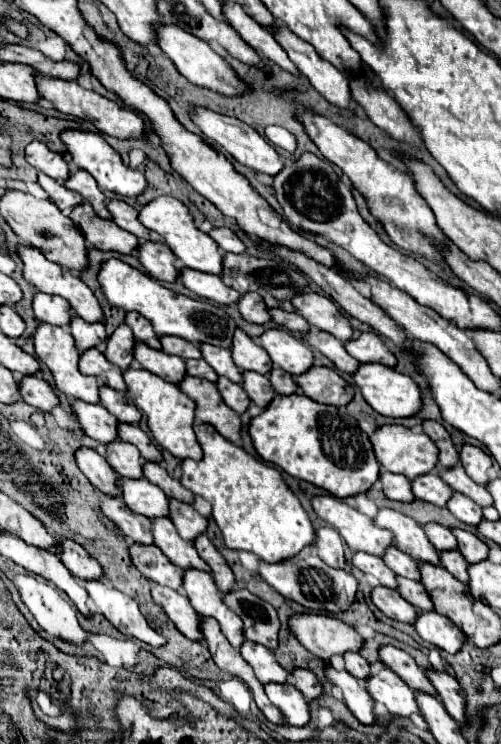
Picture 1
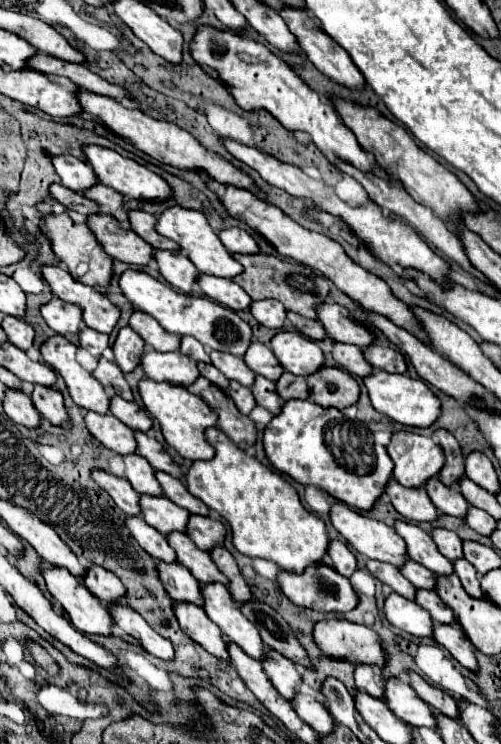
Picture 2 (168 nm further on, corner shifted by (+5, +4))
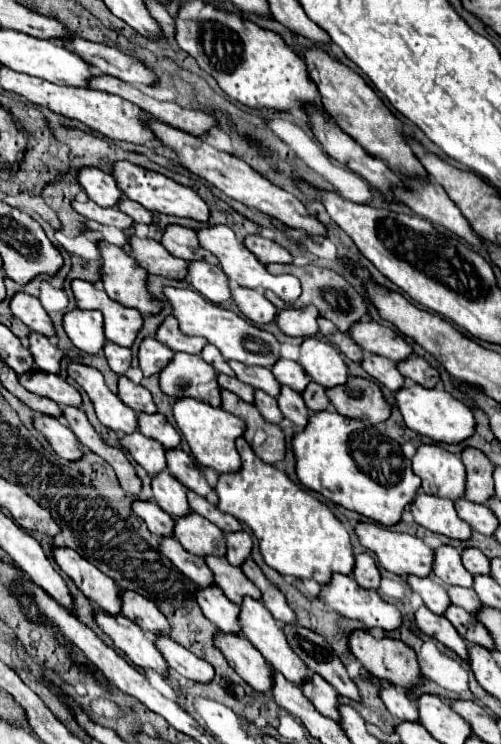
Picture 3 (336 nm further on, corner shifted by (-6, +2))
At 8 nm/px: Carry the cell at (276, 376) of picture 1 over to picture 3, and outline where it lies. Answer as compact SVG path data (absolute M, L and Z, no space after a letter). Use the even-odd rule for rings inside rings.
M311 382L311 384L305 388L303 398L305 398L305 404L307 404L307 408L309 408L311 412L319 412L319 410L327 410L327 408L329 408L327 392L325 392L319 384L315 384L315 382Z

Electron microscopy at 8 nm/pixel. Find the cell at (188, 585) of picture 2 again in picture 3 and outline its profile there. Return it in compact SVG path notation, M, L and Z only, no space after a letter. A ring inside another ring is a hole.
M209 586L197 594L203 614L225 634L241 634L239 606L233 604L219 586Z

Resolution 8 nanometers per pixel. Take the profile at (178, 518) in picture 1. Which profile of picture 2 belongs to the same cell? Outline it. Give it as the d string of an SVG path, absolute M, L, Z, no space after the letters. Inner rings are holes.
M190 514L188 532L186 534L200 550L212 550L216 542L224 540L226 530L224 530L222 522L218 522L218 520L212 520L208 516Z

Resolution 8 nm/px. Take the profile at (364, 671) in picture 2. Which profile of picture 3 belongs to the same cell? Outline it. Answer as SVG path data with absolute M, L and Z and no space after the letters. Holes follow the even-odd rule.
M383 684L381 688L381 700L385 702L387 710L401 722L419 722L419 710L417 704L407 698L407 694L391 684Z

